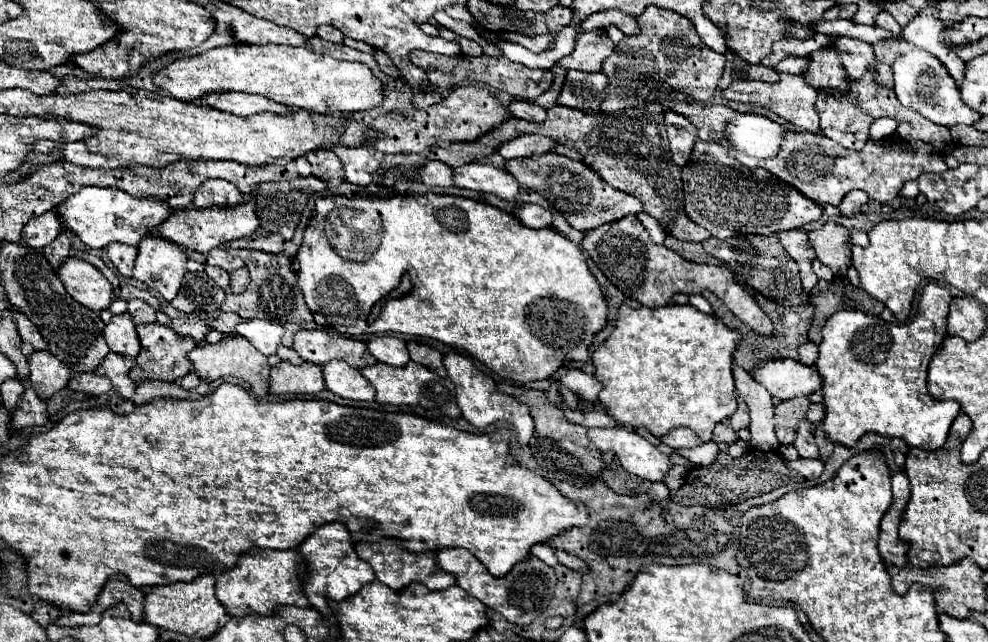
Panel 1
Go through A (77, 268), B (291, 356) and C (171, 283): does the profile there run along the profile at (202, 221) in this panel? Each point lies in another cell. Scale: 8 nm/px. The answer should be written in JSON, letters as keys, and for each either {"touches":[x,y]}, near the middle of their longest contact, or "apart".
{"A":"apart","B":"apart","C":{"touches":[167,240]}}

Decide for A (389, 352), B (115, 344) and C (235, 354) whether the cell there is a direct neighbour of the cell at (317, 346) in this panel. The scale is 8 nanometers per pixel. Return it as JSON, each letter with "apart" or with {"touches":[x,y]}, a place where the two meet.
{"A":{"touches":[370,352]},"B":"apart","C":"apart"}

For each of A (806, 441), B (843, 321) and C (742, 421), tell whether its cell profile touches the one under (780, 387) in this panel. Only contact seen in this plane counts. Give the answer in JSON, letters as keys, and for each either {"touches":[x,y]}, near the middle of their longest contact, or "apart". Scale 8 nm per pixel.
{"A":"apart","B":{"touches":[820,376]},"C":"apart"}

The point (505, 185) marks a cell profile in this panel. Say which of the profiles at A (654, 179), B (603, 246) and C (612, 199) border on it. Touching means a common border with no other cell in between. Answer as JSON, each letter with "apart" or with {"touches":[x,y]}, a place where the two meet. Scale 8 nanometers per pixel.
{"A":{"touches":[468,163]},"B":"apart","C":{"touches":[514,177]}}

